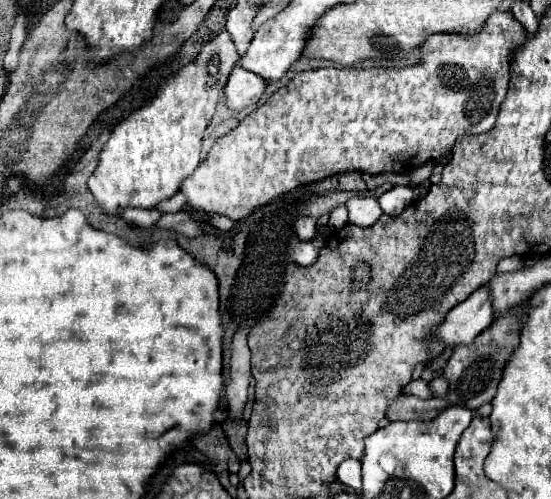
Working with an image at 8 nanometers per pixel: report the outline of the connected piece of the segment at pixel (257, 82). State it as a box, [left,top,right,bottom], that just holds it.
[225,67,269,111]

